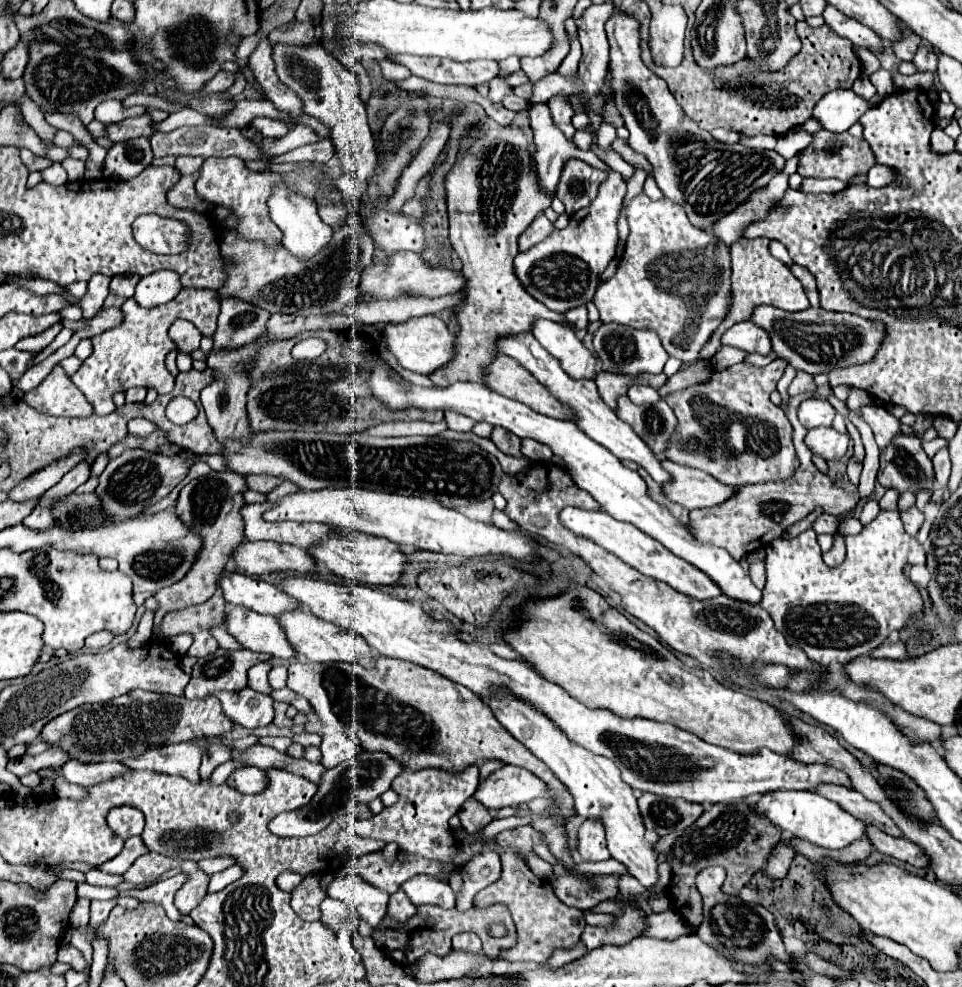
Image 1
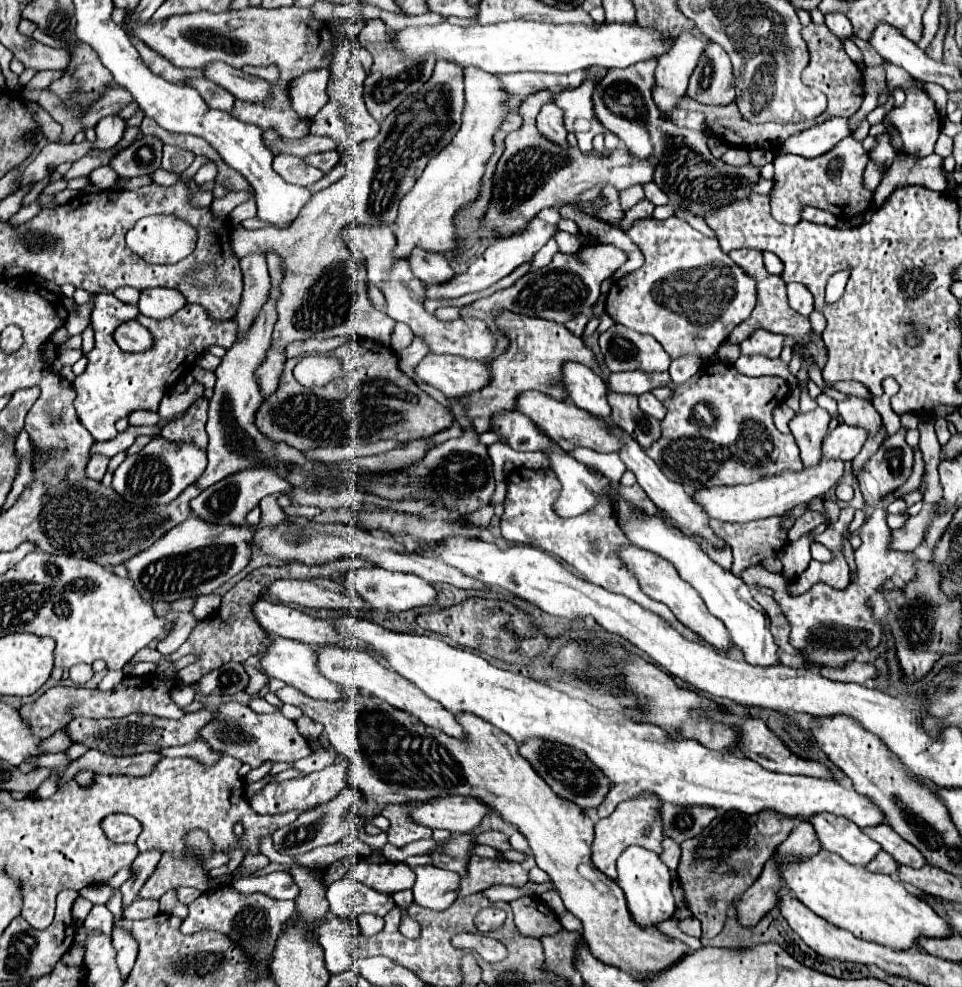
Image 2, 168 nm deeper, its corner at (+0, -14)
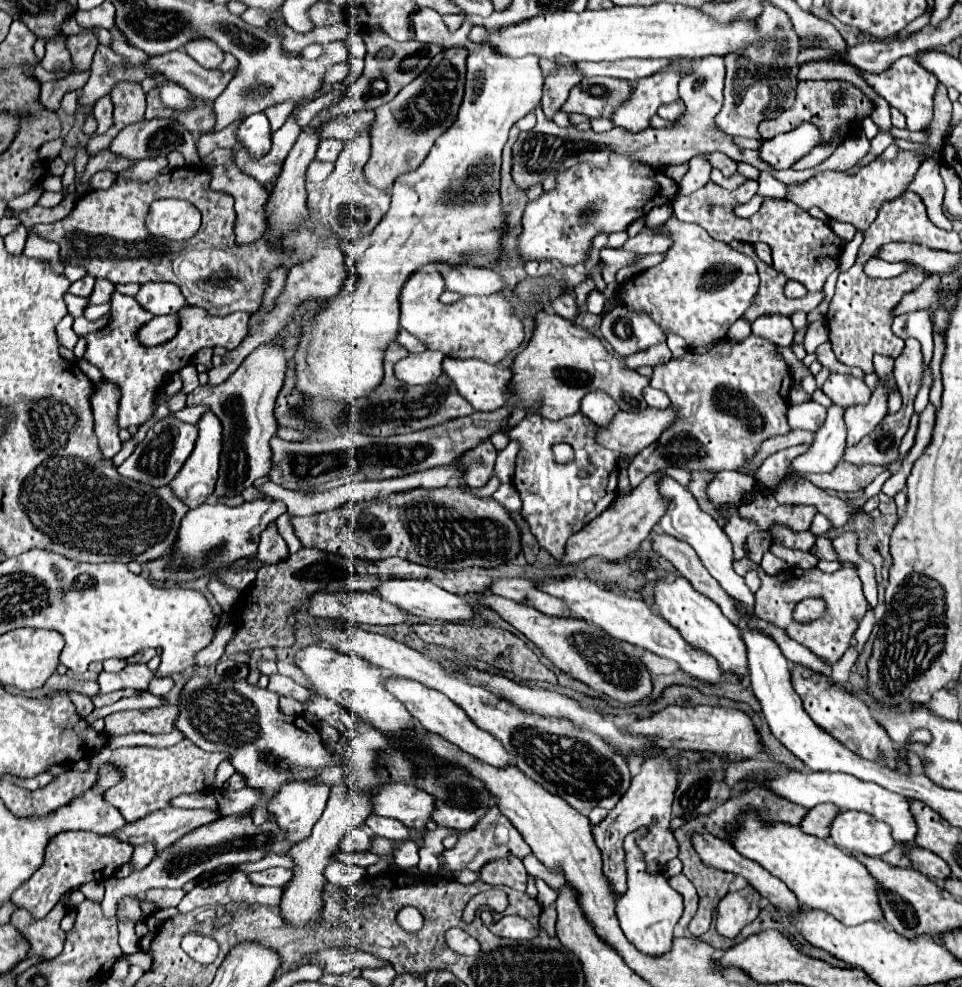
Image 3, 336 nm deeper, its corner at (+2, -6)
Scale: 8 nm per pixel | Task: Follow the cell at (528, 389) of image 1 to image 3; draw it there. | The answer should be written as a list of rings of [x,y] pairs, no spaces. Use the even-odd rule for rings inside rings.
[[[668,406],[666,410],[646,408],[642,412],[618,412],[608,428],[598,428],[598,442],[604,448],[616,450],[620,454],[636,456],[640,450],[644,450],[646,446],[656,442],[660,438],[660,432],[664,432],[676,418],[678,418],[678,412],[672,406]]]

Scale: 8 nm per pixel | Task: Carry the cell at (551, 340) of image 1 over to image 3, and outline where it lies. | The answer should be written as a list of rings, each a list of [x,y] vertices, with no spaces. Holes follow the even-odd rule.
[[[592,392],[592,394],[584,396],[584,400],[582,400],[582,414],[586,414],[598,426],[604,426],[604,422],[608,422],[608,418],[612,418],[612,414],[616,414],[616,410],[620,410],[620,408],[604,392]]]

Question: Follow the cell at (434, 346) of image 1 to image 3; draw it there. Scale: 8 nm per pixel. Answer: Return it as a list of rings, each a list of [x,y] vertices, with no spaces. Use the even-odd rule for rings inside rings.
[[[444,358],[442,370],[476,410],[492,412],[510,404],[510,368],[492,366],[482,360]]]

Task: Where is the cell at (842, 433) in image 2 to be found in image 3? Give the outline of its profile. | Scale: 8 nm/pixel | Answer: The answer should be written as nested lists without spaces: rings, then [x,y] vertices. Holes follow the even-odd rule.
[[[878,378],[868,404],[846,408],[844,420],[848,426],[848,446],[858,444],[866,434],[870,434],[886,414],[888,414],[888,388],[886,380]]]

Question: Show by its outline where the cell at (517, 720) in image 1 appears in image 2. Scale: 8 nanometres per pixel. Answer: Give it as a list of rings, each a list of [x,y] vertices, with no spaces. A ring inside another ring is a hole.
[[[628,846],[618,856],[616,872],[618,872],[616,884],[624,890],[630,914],[638,924],[642,924],[642,926],[656,924],[660,920],[668,920],[674,914],[676,904],[674,904],[674,898],[670,892],[670,872],[668,872],[666,864],[658,858],[656,852],[646,850],[642,846]]]

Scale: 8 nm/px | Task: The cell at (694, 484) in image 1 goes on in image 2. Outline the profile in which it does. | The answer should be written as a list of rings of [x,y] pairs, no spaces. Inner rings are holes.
[[[822,458],[822,462],[818,466],[804,468],[800,472],[786,470],[778,476],[762,478],[754,484],[696,490],[692,494],[692,500],[696,500],[696,504],[702,506],[702,510],[708,514],[708,518],[722,520],[722,522],[750,522],[750,520],[760,520],[760,518],[768,518],[768,516],[784,514],[786,510],[794,508],[796,504],[810,502],[812,498],[824,496],[830,488],[836,486],[836,482],[842,476],[842,470],[844,470],[844,462]]]

